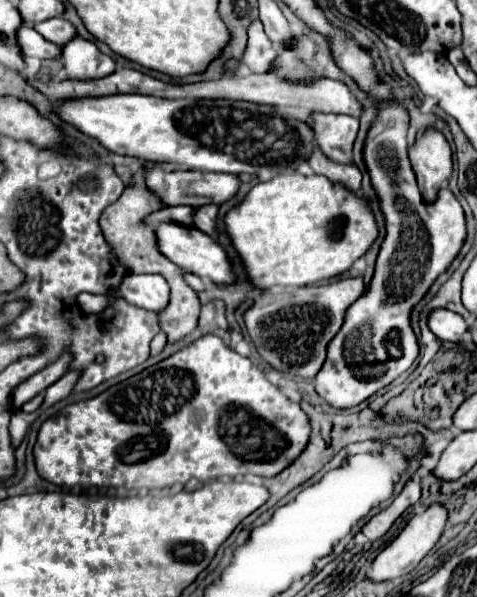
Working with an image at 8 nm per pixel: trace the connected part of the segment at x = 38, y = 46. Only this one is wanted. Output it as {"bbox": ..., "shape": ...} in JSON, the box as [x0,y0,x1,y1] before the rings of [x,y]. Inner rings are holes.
{"bbox":[17,26,61,60],"shape":[[[23,26],[17,32],[19,46],[25,56],[35,56],[41,60],[59,60],[61,58],[61,46],[49,44],[39,32],[35,32],[31,26]]]}

